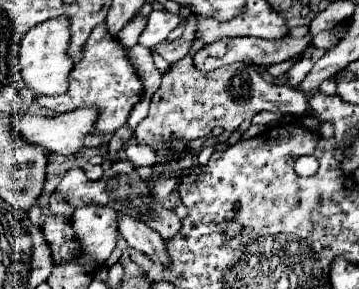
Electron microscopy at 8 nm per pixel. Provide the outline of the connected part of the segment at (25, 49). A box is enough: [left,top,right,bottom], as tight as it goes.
[21,17,73,97]

